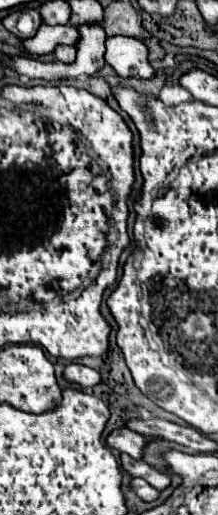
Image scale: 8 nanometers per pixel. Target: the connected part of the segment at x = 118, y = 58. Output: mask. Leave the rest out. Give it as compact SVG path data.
M109 36L105 40L105 62L123 78L153 78L155 70L147 60L147 48L131 36Z

